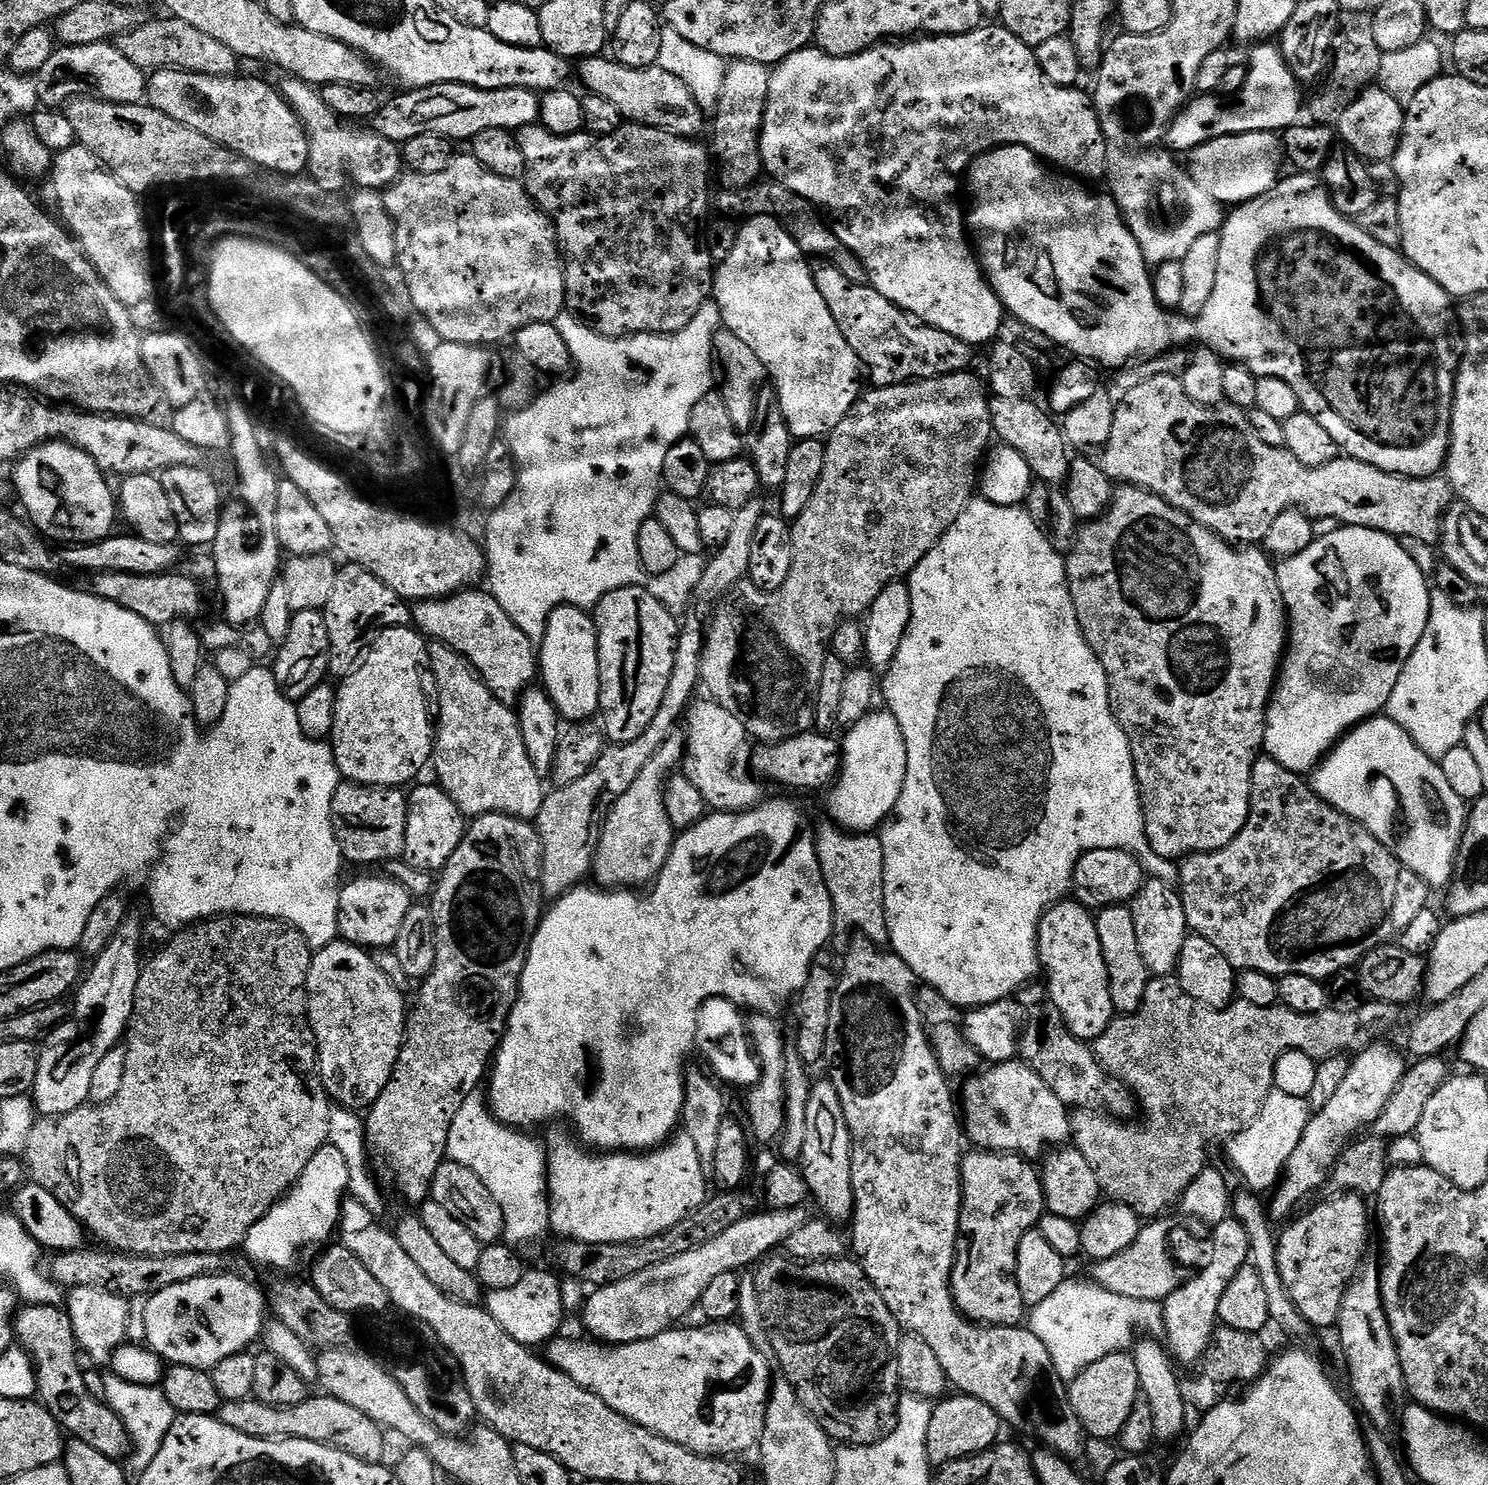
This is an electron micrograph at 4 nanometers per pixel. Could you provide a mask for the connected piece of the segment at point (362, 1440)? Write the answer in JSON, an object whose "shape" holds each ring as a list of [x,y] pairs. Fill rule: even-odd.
{"shape":[[[327,1394],[312,1396],[301,1404],[292,1404],[289,1408],[279,1408],[276,1404],[267,1404],[264,1400],[249,1398],[246,1400],[225,1400],[221,1403],[218,1418],[242,1434],[250,1434],[263,1440],[309,1440],[319,1444],[328,1444],[331,1448],[341,1448],[351,1456],[371,1464],[381,1463],[384,1456],[385,1429],[375,1424],[362,1410],[342,1402]]]}

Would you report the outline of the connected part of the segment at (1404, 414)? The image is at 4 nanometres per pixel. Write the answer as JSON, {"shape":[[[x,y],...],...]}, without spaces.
{"shape":[[[1021,144],[997,146],[990,152],[983,152],[978,159],[972,161],[972,167],[966,173],[967,187],[968,184],[972,187],[972,212],[970,208],[966,216],[966,224],[970,229],[971,239],[978,249],[982,271],[1005,309],[1013,317],[1021,319],[1028,326],[1046,334],[1053,345],[1061,344],[1062,347],[1069,348],[1073,352],[1071,354],[1073,357],[1087,360],[1096,366],[1105,364],[1108,368],[1116,368],[1119,364],[1134,359],[1135,356],[1155,358],[1161,354],[1171,353],[1173,351],[1171,348],[1176,348],[1179,344],[1192,344],[1197,340],[1192,345],[1197,344],[1209,348],[1225,361],[1243,365],[1256,377],[1296,382],[1302,376],[1303,382],[1308,387],[1317,388],[1320,391],[1325,406],[1332,411],[1333,423],[1331,422],[1331,425],[1336,427],[1344,423],[1348,427],[1345,432],[1333,431],[1333,438],[1334,442],[1355,460],[1378,462],[1382,470],[1399,476],[1435,476],[1445,467],[1452,447],[1452,399],[1456,396],[1456,374],[1462,367],[1462,352],[1458,347],[1458,336],[1457,333],[1456,336],[1452,333],[1452,324],[1454,328],[1453,297],[1449,296],[1445,288],[1438,286],[1434,278],[1418,270],[1397,249],[1375,241],[1366,230],[1359,227],[1355,219],[1347,220],[1336,209],[1337,201],[1330,195],[1329,189],[1324,186],[1316,188],[1315,175],[1292,175],[1294,176],[1285,175],[1278,179],[1269,192],[1227,213],[1227,220],[1218,233],[1220,237],[1218,282],[1214,282],[1214,294],[1210,294],[1210,302],[1206,302],[1206,306],[1194,319],[1176,310],[1167,312],[1156,301],[1156,288],[1152,285],[1151,274],[1148,273],[1150,265],[1144,259],[1140,243],[1128,229],[1124,213],[1120,211],[1115,198],[1107,191],[1095,192],[1092,189],[1095,187],[1071,175],[1053,170],[1026,146]]]}

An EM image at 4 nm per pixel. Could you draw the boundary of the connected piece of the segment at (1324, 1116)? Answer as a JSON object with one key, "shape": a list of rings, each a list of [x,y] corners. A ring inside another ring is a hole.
{"shape":[[[1377,1042],[1365,1048],[1352,1060],[1342,1086],[1338,1088],[1334,1098],[1309,1119],[1302,1134],[1302,1142],[1298,1142],[1294,1154],[1290,1154],[1290,1162],[1278,1181],[1278,1187],[1274,1192],[1276,1197],[1273,1198],[1272,1204],[1270,1200],[1270,1216],[1273,1221],[1284,1219],[1287,1221],[1289,1219],[1287,1216],[1307,1196],[1314,1195],[1322,1186],[1324,1188],[1329,1183],[1329,1173],[1336,1160],[1345,1150],[1345,1142],[1359,1137],[1361,1133],[1375,1125],[1376,1119],[1380,1117],[1382,1110],[1386,1110],[1386,1104],[1390,1102],[1390,1098],[1404,1078],[1405,1053],[1401,1052],[1391,1048],[1388,1042]]]}

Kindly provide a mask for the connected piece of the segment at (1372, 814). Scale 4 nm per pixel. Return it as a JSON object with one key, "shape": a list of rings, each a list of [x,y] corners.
{"shape":[[[1377,714],[1370,720],[1351,729],[1348,735],[1320,761],[1318,767],[1311,773],[1310,783],[1314,791],[1330,806],[1334,806],[1351,820],[1358,821],[1370,834],[1383,837],[1392,820],[1393,805],[1396,796],[1396,780],[1416,780],[1416,776],[1436,776],[1440,780],[1440,773],[1444,770],[1436,760],[1428,762],[1433,757],[1428,756],[1419,746],[1412,741],[1410,734],[1402,730],[1387,715]]]}

